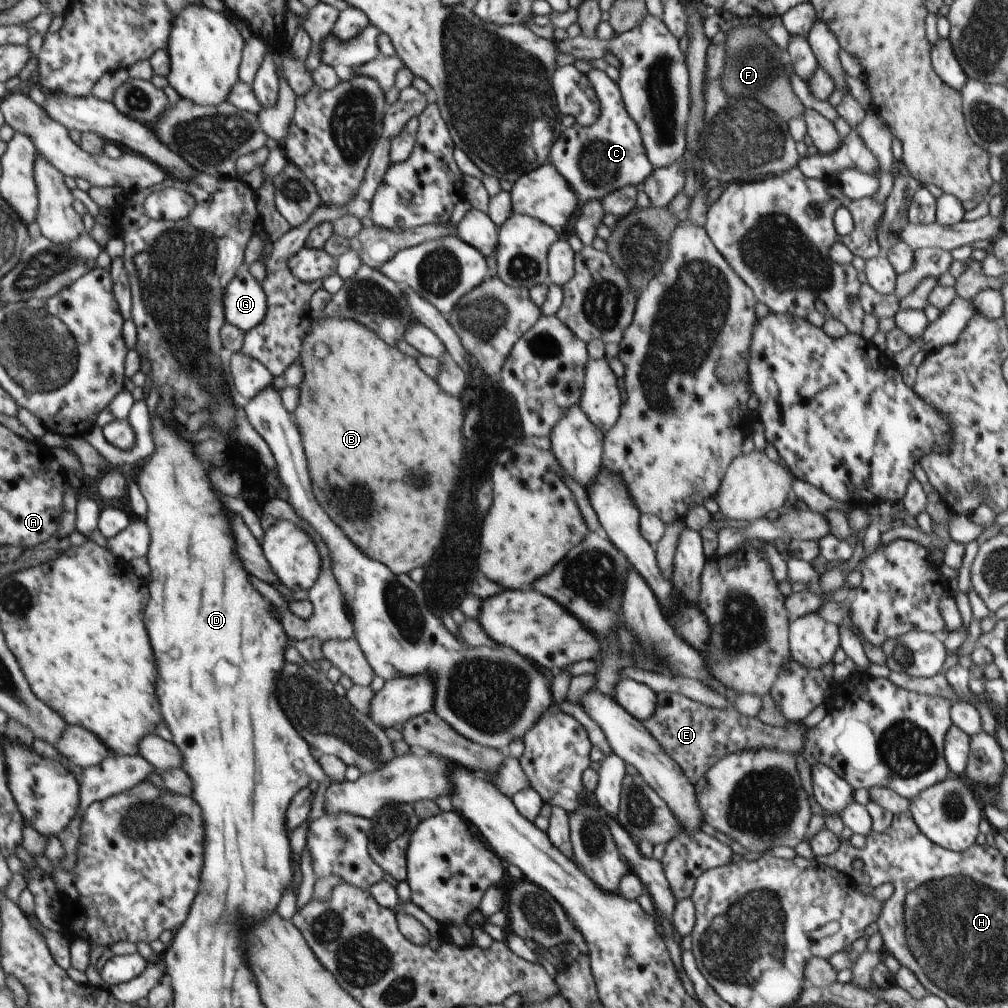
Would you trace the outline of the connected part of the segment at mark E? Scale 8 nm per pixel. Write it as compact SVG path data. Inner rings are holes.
M672 692L657 694L655 714L642 724L666 754L681 767L692 785L696 785L714 764L731 753L776 748L794 755L801 754L805 748L805 735L808 730L801 722L788 722L782 727L766 725L757 717L743 716L733 705L726 709L716 709Z

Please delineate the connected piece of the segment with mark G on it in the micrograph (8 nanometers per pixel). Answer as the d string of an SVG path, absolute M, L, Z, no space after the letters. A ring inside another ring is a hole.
M244 264L237 268L232 282L226 288L224 307L226 322L244 332L258 326L266 316L266 293L257 277Z

